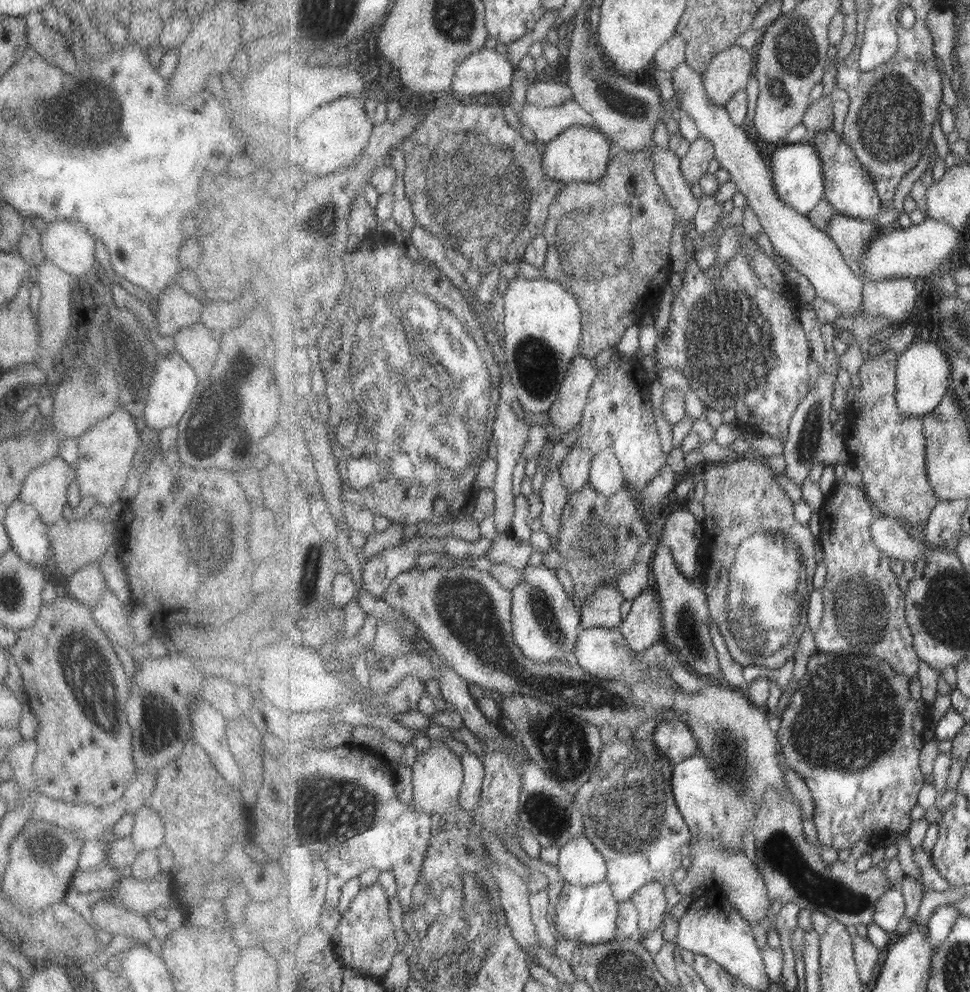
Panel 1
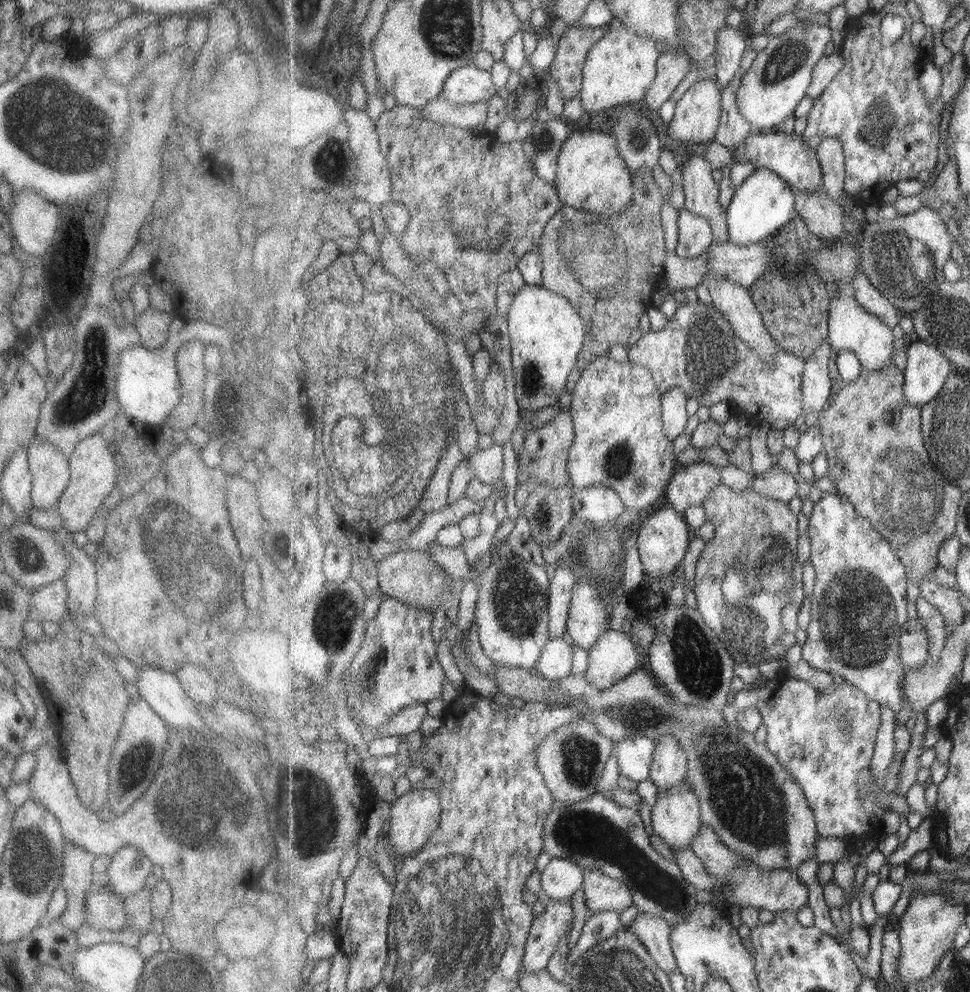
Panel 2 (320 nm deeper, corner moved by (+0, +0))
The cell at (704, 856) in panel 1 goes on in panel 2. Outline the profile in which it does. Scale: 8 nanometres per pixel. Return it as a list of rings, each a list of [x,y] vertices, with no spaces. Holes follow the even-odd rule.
[[[688,782],[675,786],[673,790],[659,790],[655,806],[651,808],[651,825],[654,834],[675,850],[692,849],[690,844],[704,825],[701,820],[702,808],[698,794]]]

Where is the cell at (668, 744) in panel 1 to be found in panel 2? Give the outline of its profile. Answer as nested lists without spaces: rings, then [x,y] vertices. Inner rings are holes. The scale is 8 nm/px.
[[[644,735],[627,737],[616,743],[615,751],[621,775],[637,784],[649,780],[655,749],[655,739],[651,740]]]

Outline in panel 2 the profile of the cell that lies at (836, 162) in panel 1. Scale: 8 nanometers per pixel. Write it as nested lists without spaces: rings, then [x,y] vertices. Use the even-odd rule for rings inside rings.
[[[759,131],[751,133],[733,152],[737,163],[751,163],[754,170],[769,169],[775,171],[792,188],[803,192],[819,192],[823,186],[823,168],[818,153],[811,149],[805,138],[794,133],[777,131]]]

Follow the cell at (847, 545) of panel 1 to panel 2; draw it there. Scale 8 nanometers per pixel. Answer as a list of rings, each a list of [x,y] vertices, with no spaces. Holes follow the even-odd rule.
[[[824,493],[819,501],[813,506],[811,516],[808,518],[809,527],[807,530],[811,544],[811,555],[809,559],[812,561],[816,572],[816,585],[814,588],[814,596],[811,598],[811,621],[808,626],[808,638],[803,645],[803,659],[815,668],[817,671],[825,671],[829,674],[844,678],[850,684],[858,687],[859,690],[865,692],[869,699],[878,701],[881,705],[887,704],[889,708],[893,708],[896,712],[905,708],[907,699],[905,699],[905,678],[907,678],[907,666],[903,663],[902,648],[900,646],[900,634],[905,629],[904,624],[909,620],[909,600],[907,599],[907,586],[909,586],[909,575],[907,574],[906,563],[898,557],[891,543],[875,528],[872,522],[866,519],[853,506],[850,498],[840,493]]]

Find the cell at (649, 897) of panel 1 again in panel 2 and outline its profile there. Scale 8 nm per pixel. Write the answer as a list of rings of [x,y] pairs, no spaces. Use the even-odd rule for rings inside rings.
[[[642,912],[629,928],[642,939],[654,960],[669,975],[678,970],[678,962],[672,947],[672,929],[669,922],[657,916]]]

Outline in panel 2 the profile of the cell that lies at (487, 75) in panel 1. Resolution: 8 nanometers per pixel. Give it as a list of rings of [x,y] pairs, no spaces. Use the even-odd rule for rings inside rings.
[[[471,64],[452,73],[441,95],[455,104],[467,106],[491,100],[497,92],[492,72]]]

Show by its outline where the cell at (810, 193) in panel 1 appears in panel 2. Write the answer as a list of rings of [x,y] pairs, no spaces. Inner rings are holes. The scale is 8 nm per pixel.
[[[757,169],[739,186],[727,211],[729,241],[737,246],[761,243],[775,236],[796,218],[795,206],[798,196],[789,183],[783,181],[775,171]]]

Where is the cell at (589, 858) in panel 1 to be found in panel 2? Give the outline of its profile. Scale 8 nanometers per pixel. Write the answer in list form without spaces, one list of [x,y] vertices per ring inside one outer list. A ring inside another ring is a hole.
[[[552,857],[542,872],[544,892],[551,900],[570,901],[579,888],[584,888],[584,869],[574,861]]]

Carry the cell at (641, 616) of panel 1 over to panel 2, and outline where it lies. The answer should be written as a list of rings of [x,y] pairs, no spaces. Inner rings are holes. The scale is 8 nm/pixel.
[[[608,630],[588,654],[585,674],[593,687],[607,689],[621,683],[641,666],[641,654],[633,640],[617,630]]]

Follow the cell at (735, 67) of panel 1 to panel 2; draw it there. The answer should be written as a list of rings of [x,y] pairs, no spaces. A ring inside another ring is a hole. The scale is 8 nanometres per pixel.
[[[700,79],[677,101],[675,118],[668,123],[668,134],[673,140],[685,144],[702,144],[705,147],[715,140],[722,117],[723,87],[715,79]]]

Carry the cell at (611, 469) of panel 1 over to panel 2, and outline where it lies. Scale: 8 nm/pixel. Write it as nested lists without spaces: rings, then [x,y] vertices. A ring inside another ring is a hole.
[[[603,484],[579,489],[573,497],[577,515],[598,527],[614,524],[626,509],[619,493]]]

